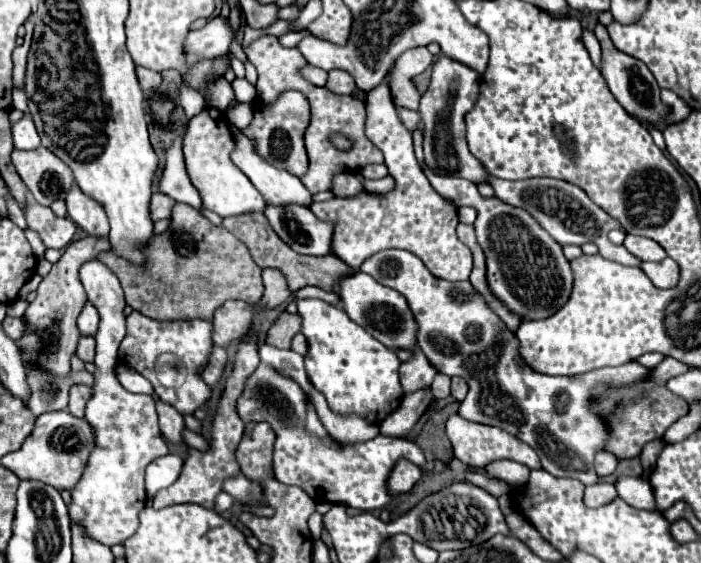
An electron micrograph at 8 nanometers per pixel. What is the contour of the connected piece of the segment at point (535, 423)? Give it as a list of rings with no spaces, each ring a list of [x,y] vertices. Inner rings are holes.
[[[381,250],[375,256],[367,258],[361,270],[373,276],[379,284],[393,288],[407,298],[407,304],[411,312],[415,314],[415,320],[419,326],[417,346],[425,352],[425,356],[437,368],[437,372],[443,372],[447,376],[461,376],[467,380],[469,384],[469,394],[465,398],[467,406],[485,406],[485,408],[489,406],[489,410],[459,410],[459,416],[463,416],[465,420],[479,422],[479,424],[503,428],[505,432],[527,442],[539,454],[541,468],[547,470],[551,476],[575,478],[583,482],[585,486],[599,482],[593,470],[593,458],[595,458],[595,452],[603,450],[603,444],[607,440],[607,428],[601,422],[601,418],[589,410],[591,402],[595,400],[595,396],[591,396],[591,386],[637,384],[645,380],[649,374],[645,366],[641,366],[639,362],[627,362],[615,368],[599,368],[599,370],[579,374],[579,376],[539,374],[521,362],[519,352],[517,352],[517,346],[519,346],[517,336],[507,330],[501,318],[485,304],[483,296],[471,286],[471,282],[439,280],[425,268],[425,264],[415,254],[405,252],[405,250]]]

